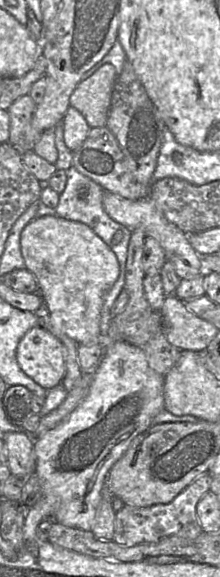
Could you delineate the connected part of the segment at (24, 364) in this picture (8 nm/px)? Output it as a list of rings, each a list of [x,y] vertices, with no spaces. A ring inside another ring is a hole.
[[[35,326],[21,338],[16,358],[24,373],[46,390],[62,383],[64,349],[61,341],[45,327]]]

